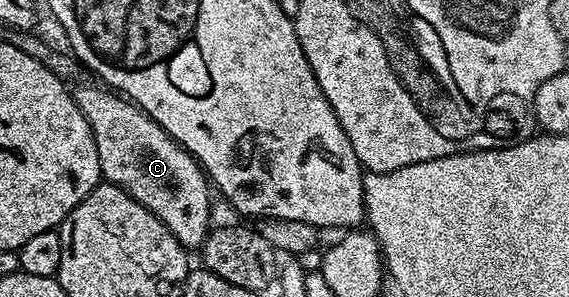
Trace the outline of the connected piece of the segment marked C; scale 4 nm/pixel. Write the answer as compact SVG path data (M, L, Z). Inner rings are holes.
M74 86L72 93L80 112L88 120L94 133L97 155L103 179L121 187L138 203L144 204L187 249L197 249L210 230L210 194L206 191L208 179L201 166L190 157L188 151L164 132L159 122L150 118L145 111L125 97L109 89L97 90L94 86Z

